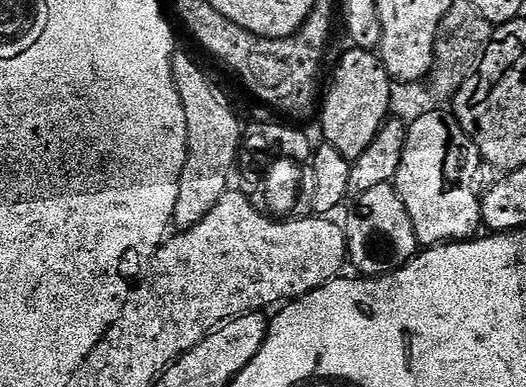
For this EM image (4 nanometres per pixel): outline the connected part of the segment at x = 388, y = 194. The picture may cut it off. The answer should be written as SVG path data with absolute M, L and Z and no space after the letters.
M392 184L374 186L374 190L366 190L366 194L355 197L354 203L342 227L346 235L347 259L359 275L366 278L387 275L418 255L414 222L410 222L410 214L406 214L406 206Z

